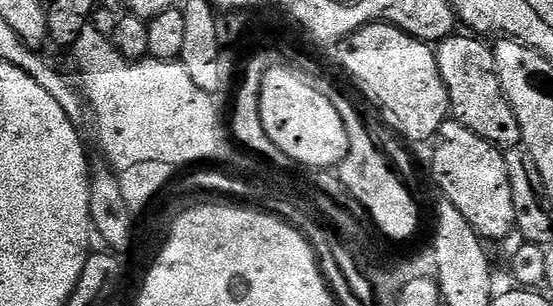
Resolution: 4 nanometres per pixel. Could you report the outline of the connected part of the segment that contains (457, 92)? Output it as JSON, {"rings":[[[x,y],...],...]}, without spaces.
{"rings":[[[452,34],[445,37],[443,40],[438,41],[437,47],[434,49],[437,70],[439,71],[439,76],[443,79],[445,90],[449,96],[449,102],[451,103],[450,115],[461,126],[465,126],[470,132],[477,134],[477,138],[485,138],[485,142],[494,144],[495,147],[500,150],[520,147],[523,143],[523,139],[521,138],[521,126],[517,126],[517,118],[513,114],[513,110],[501,90],[501,82],[495,73],[494,51],[492,51],[488,45],[486,48],[486,46],[479,41],[482,39],[476,38],[474,35],[459,35],[460,34]]]}

